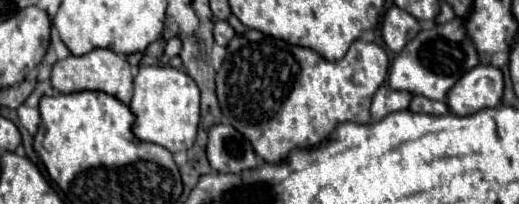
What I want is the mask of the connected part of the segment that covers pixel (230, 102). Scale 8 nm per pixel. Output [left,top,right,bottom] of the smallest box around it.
[217,30,389,164]

